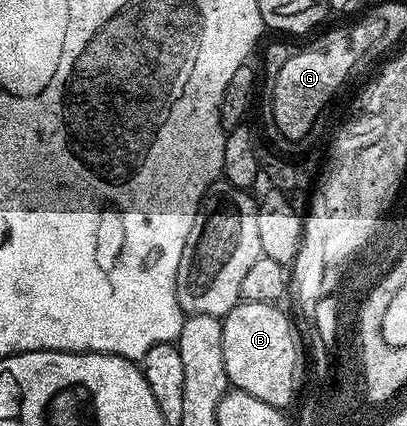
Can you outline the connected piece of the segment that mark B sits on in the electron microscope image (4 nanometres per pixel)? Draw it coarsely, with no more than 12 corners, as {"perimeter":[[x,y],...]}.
{"perimeter":[[276,304],[222,320],[232,388],[281,410],[296,396],[296,332]]}

